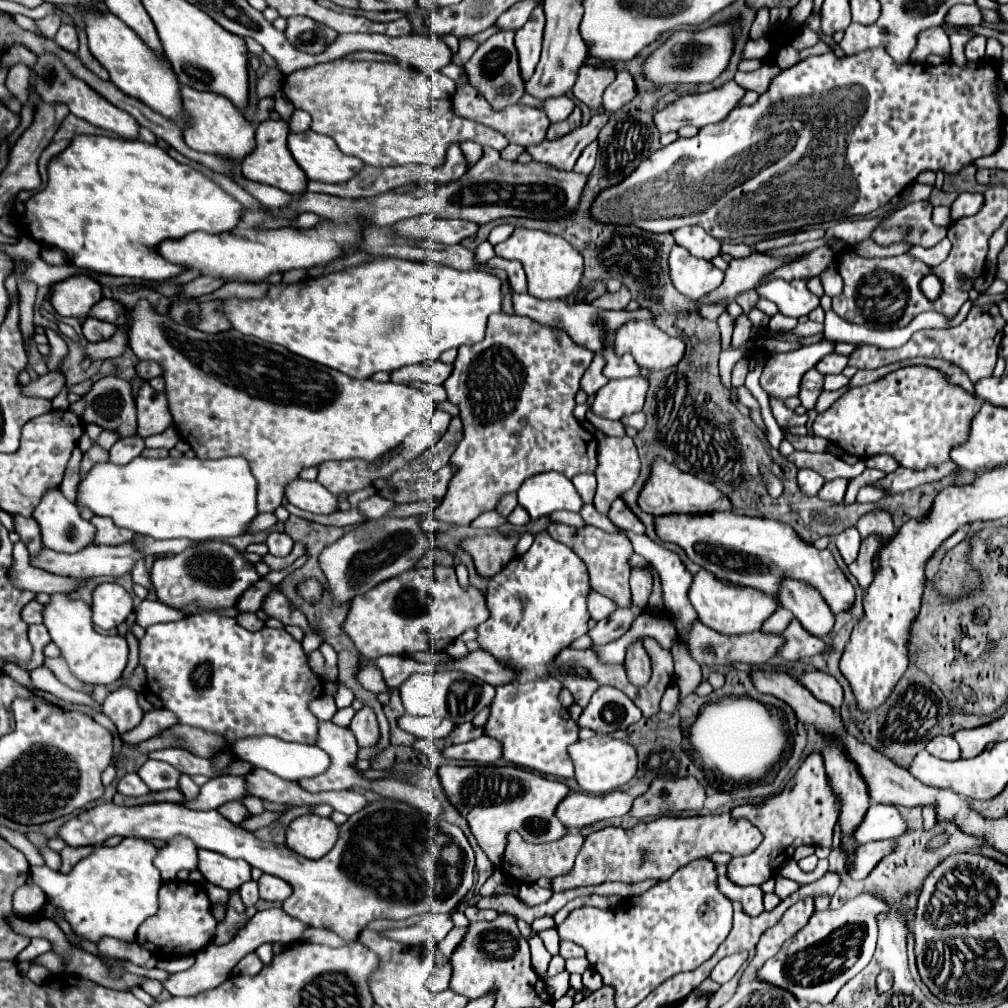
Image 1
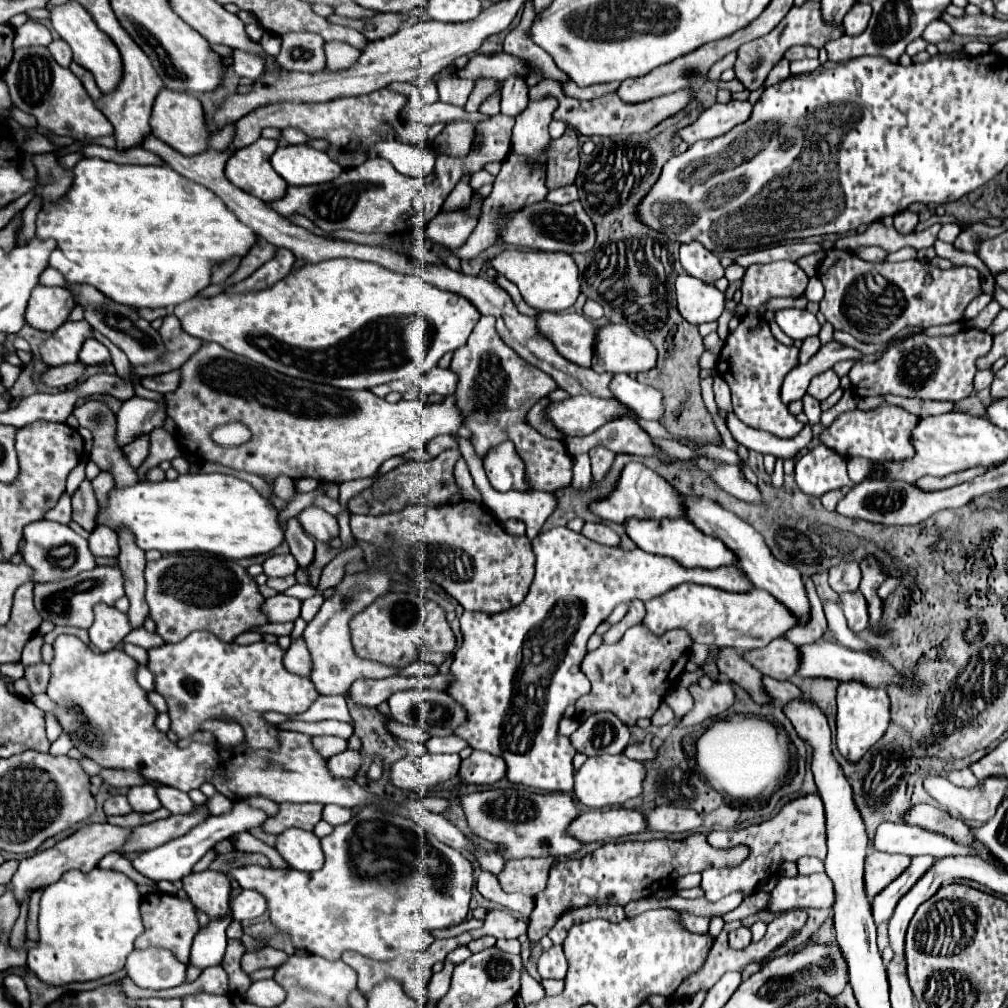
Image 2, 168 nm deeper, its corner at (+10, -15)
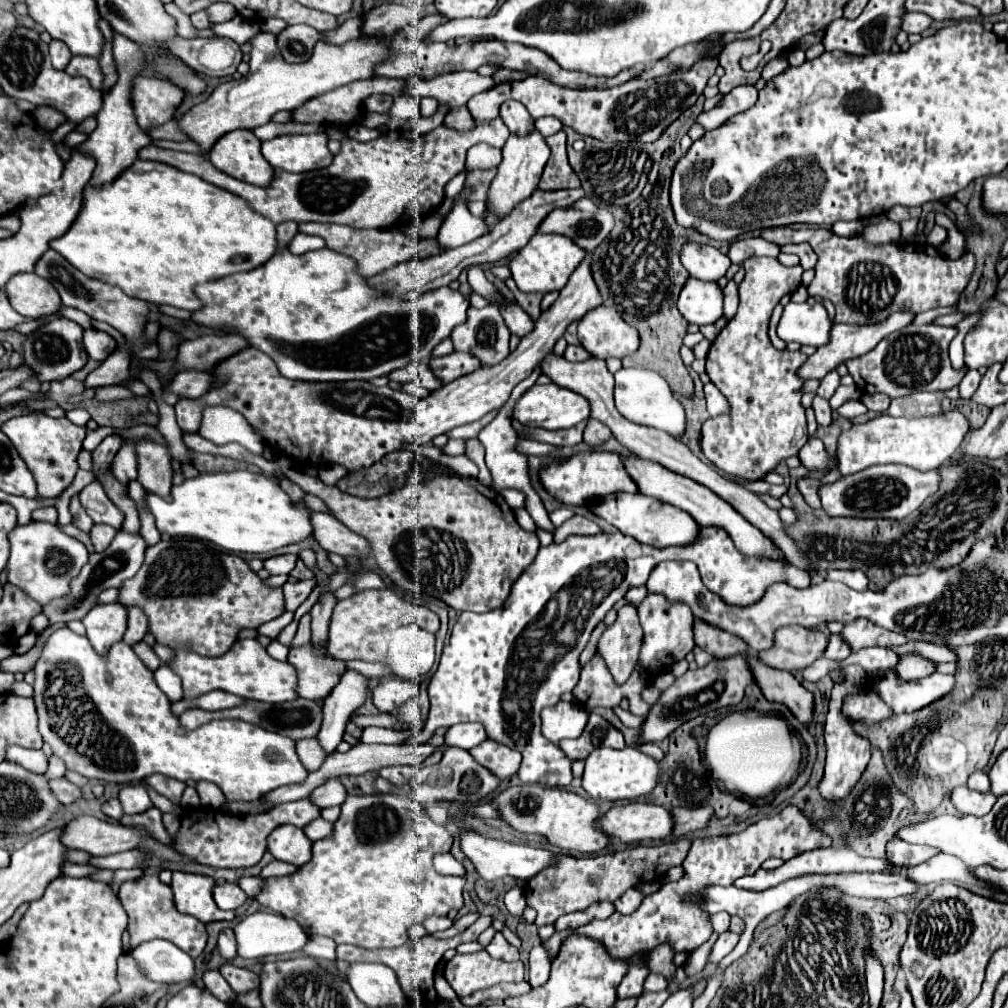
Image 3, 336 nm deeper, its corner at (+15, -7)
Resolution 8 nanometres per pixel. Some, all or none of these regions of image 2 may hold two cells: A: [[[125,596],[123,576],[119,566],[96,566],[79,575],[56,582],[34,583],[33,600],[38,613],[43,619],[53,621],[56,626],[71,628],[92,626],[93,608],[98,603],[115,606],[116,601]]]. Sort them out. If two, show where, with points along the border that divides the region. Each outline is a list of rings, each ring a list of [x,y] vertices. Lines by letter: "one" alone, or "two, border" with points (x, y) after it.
A: one

